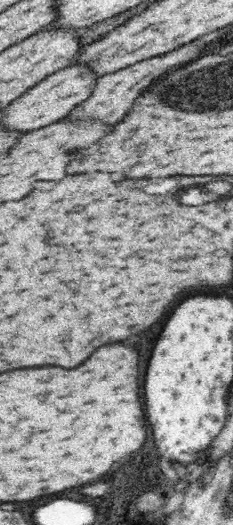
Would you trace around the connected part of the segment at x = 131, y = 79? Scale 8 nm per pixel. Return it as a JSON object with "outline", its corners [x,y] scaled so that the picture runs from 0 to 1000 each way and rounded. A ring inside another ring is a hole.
{"outline":[[[794,84],[725,101],[700,105],[674,105],[648,112],[622,112],[614,116],[575,120],[554,128],[519,130],[511,135],[429,145],[412,150],[412,160],[399,164],[395,179],[382,181],[361,194],[330,208],[313,208],[305,223],[365,223],[365,227],[425,227],[442,234],[502,234],[519,230],[545,211],[562,208],[562,200],[579,196],[579,189],[605,181],[605,173],[622,166],[639,166],[657,154],[674,149],[700,147],[700,143],[773,130],[777,126],[798,126],[807,120],[833,118],[845,110],[863,109],[863,101],[876,101],[884,84]]]}

